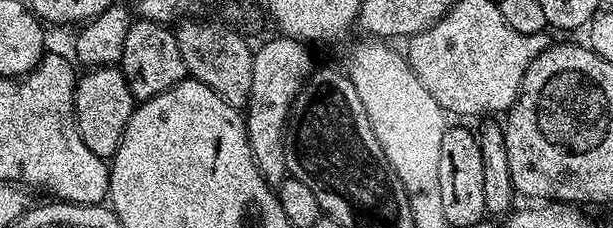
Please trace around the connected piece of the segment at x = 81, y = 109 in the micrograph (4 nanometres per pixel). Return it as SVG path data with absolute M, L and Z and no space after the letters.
M121 68L92 69L83 74L78 77L78 85L74 89L74 114L78 120L78 130L84 139L84 147L88 147L88 151L100 158L113 158L128 127L128 119L135 111L136 99Z

